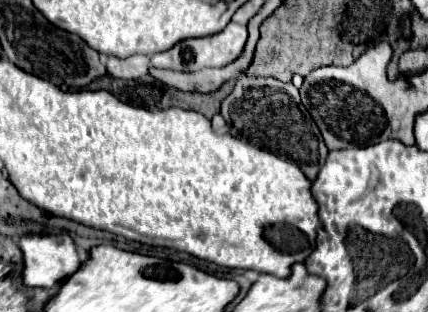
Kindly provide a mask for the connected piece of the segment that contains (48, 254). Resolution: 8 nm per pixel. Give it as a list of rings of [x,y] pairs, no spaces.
[[[27,233],[19,237],[19,249],[23,253],[23,283],[29,287],[53,287],[53,283],[63,281],[81,265],[79,255],[75,251],[75,243],[69,235]]]

